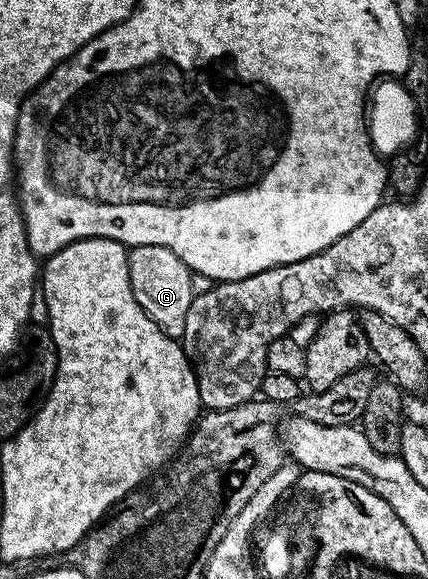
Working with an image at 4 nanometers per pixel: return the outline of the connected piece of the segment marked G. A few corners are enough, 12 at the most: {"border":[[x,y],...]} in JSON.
{"border":[[165,246],[128,251],[133,298],[182,341],[192,271]]}

